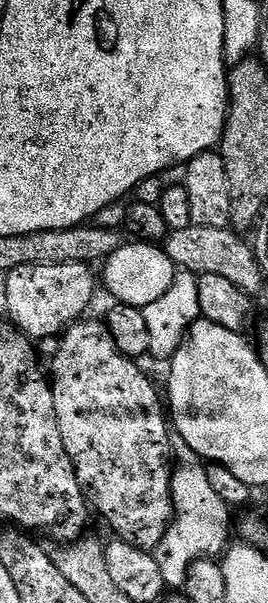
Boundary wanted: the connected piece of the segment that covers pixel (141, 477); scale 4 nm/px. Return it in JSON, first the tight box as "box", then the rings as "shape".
{"box":[52,323,174,551],"shape":[[[74,323],[61,334],[57,342],[59,353],[54,357],[54,377],[52,373],[52,388],[54,391],[54,406],[56,407],[56,419],[60,427],[60,435],[64,439],[66,454],[74,465],[74,474],[82,485],[82,492],[86,494],[86,500],[94,509],[110,524],[113,536],[120,541],[126,541],[136,549],[154,551],[159,548],[166,534],[166,528],[170,525],[170,518],[174,515],[174,504],[172,503],[172,487],[170,486],[170,475],[172,472],[172,429],[168,424],[167,414],[164,412],[164,401],[160,396],[160,389],[153,385],[140,370],[135,362],[123,353],[118,352],[116,343],[110,337],[109,328],[102,325],[82,325]]]}

